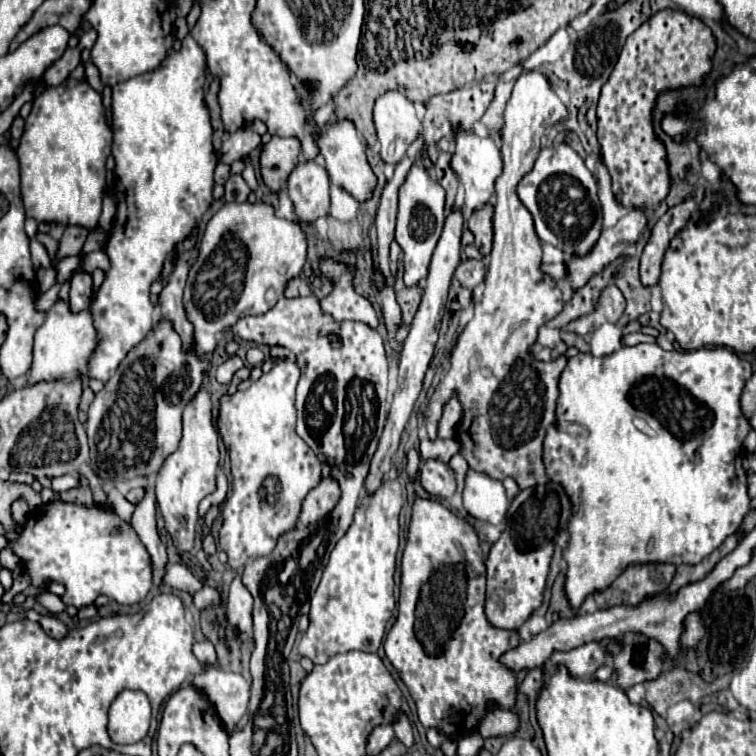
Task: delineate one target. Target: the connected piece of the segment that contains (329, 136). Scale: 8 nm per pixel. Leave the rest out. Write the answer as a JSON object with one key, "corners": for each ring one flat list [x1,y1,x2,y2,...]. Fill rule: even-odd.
{"corners":[[338,121,328,131,322,131,318,135,318,147,320,147,320,153,324,155,326,171,328,171,330,181,334,185,338,185,344,191,348,191,360,203,372,197,374,187,376,187,376,175,374,175,374,171,368,165,364,145,362,145,362,141,358,137,356,127,350,121]]}

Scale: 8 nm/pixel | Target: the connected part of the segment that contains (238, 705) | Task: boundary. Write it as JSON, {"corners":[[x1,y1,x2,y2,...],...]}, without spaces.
{"corners":[[210,669,192,677,192,685,202,687,208,693,224,729,230,733,248,709,250,683,238,673]]}

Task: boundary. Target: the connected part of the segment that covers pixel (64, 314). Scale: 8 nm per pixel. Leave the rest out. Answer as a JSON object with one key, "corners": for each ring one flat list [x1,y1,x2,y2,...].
{"corners":[[56,301,52,309,46,313,46,321,36,331,34,337,34,363,30,371,32,373,30,383,54,377,70,381,70,377,78,377,78,373,86,375,86,361,90,359,90,353,94,351,96,343,98,335,90,321,90,311,72,313,64,301]]}

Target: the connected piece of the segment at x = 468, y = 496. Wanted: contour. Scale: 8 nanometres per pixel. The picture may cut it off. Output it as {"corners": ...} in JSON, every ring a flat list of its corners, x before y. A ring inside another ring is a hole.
{"corners":[[472,469,466,475,462,501,464,509,472,517,488,521,492,525,498,525,506,519,506,509,510,505,500,481,494,481,492,477,486,477,484,473]]}

